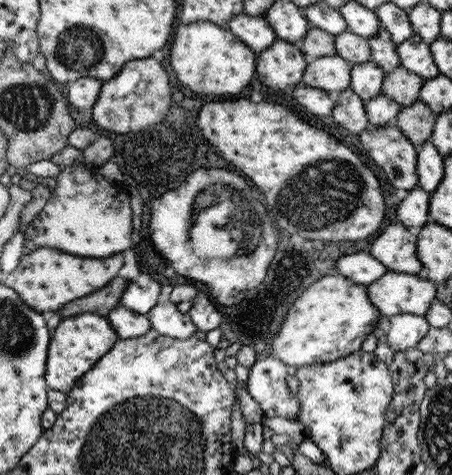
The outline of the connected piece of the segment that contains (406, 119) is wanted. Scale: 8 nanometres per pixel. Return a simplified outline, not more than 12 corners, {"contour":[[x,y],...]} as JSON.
{"contour":[[416,99],[394,124],[417,147],[429,141],[435,117]]}

